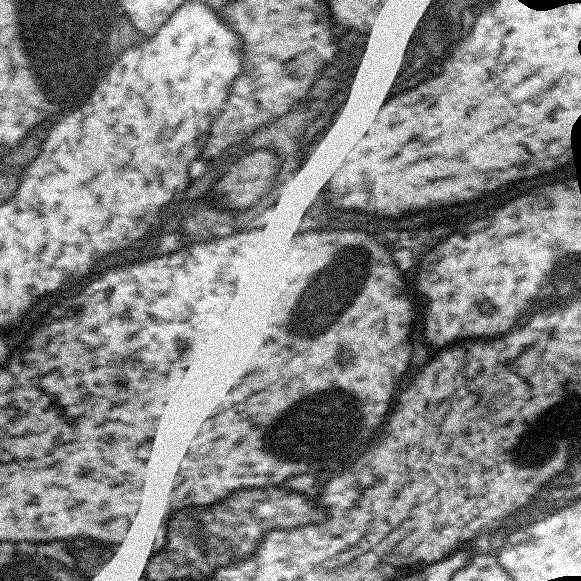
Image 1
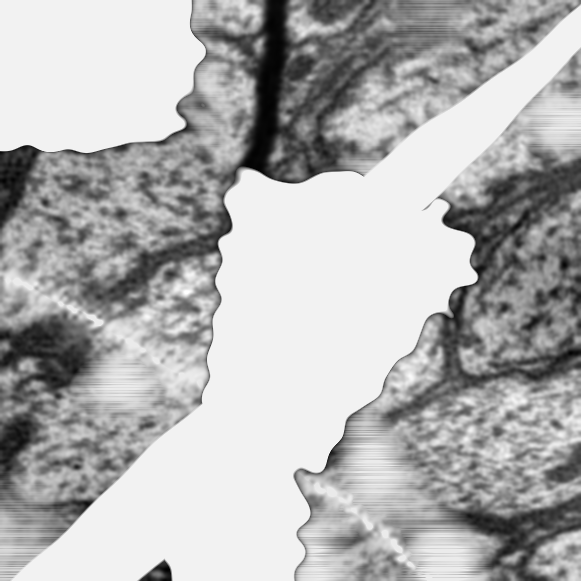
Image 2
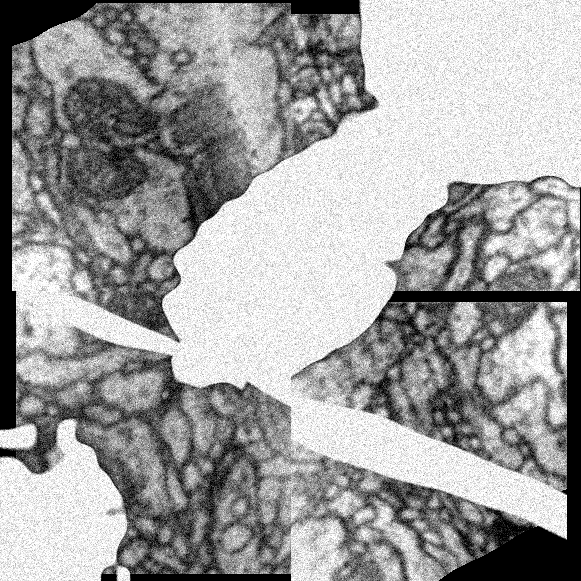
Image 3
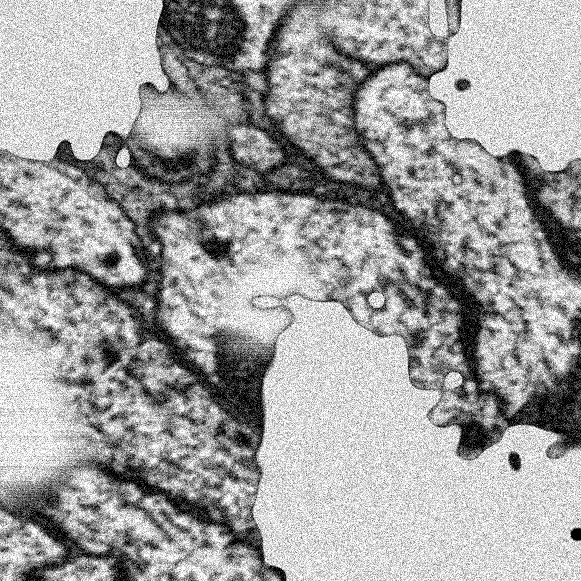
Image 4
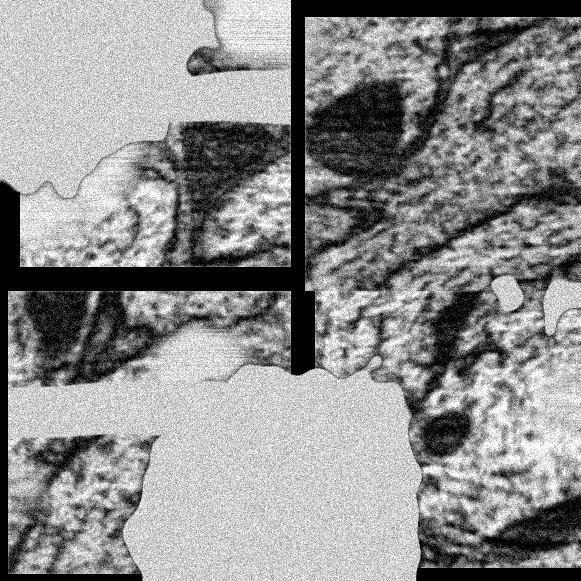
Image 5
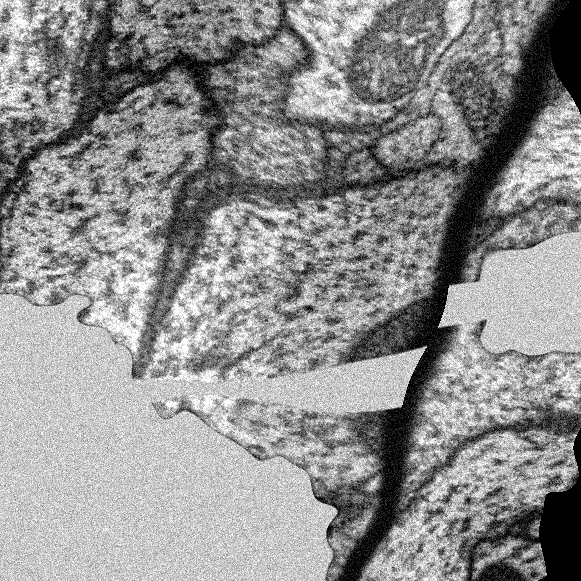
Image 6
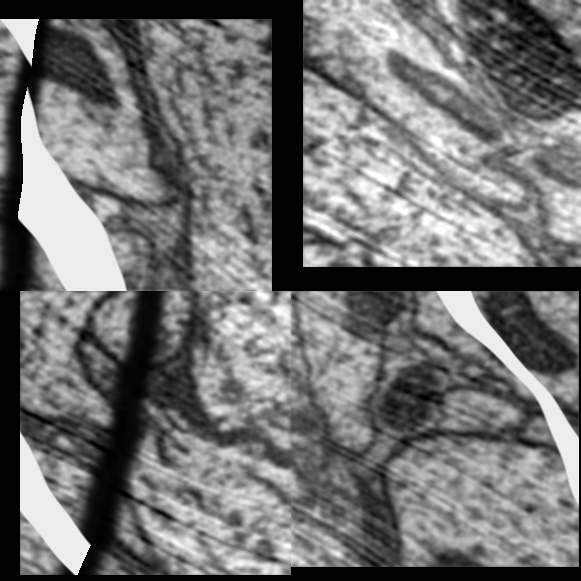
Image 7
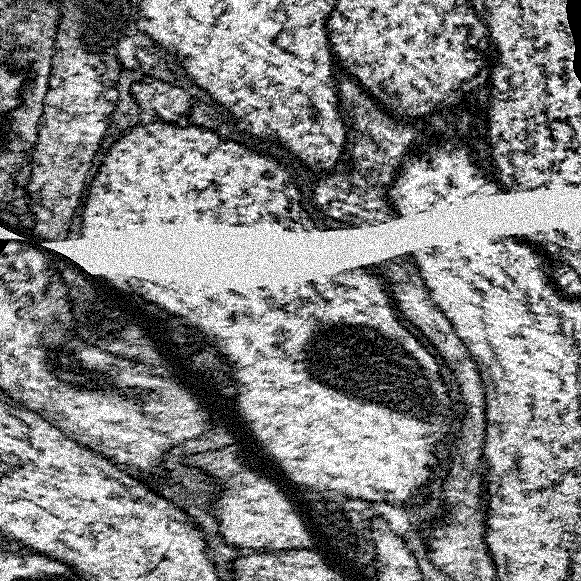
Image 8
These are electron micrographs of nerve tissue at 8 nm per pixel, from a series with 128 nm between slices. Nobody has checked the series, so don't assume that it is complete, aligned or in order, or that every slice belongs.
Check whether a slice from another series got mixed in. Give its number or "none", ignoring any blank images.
3

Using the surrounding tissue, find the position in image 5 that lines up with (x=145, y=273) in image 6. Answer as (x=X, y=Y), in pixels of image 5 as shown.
(x=457, y=294)

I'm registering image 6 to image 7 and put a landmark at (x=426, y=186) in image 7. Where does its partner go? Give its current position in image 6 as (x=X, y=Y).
(x=441, y=494)

